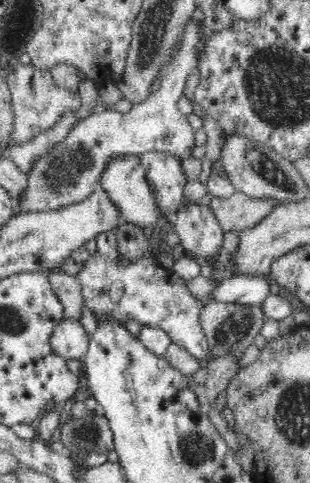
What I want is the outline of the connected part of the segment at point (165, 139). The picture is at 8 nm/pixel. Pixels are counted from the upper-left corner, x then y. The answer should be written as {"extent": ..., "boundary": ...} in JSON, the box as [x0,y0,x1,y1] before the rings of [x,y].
{"extent":[16,20,200,211],"boundary":[[[191,20],[185,28],[179,50],[163,70],[160,87],[140,103],[132,105],[128,112],[103,110],[81,117],[63,142],[60,145],[55,144],[53,150],[39,158],[33,171],[27,175],[29,190],[25,198],[21,198],[21,202],[16,205],[16,211],[50,211],[85,200],[95,186],[100,184],[98,178],[105,170],[105,164],[117,155],[160,152],[182,160],[191,157],[195,148],[194,131],[177,108],[177,102],[183,95],[185,81],[191,69],[197,66],[194,60],[194,44],[199,35],[200,22]]]}

